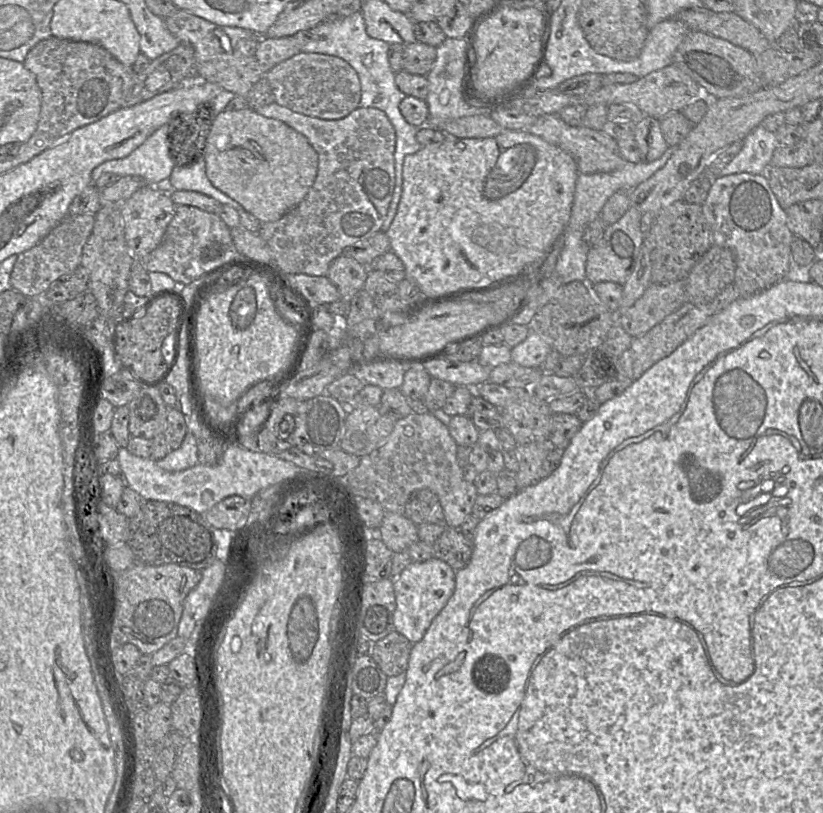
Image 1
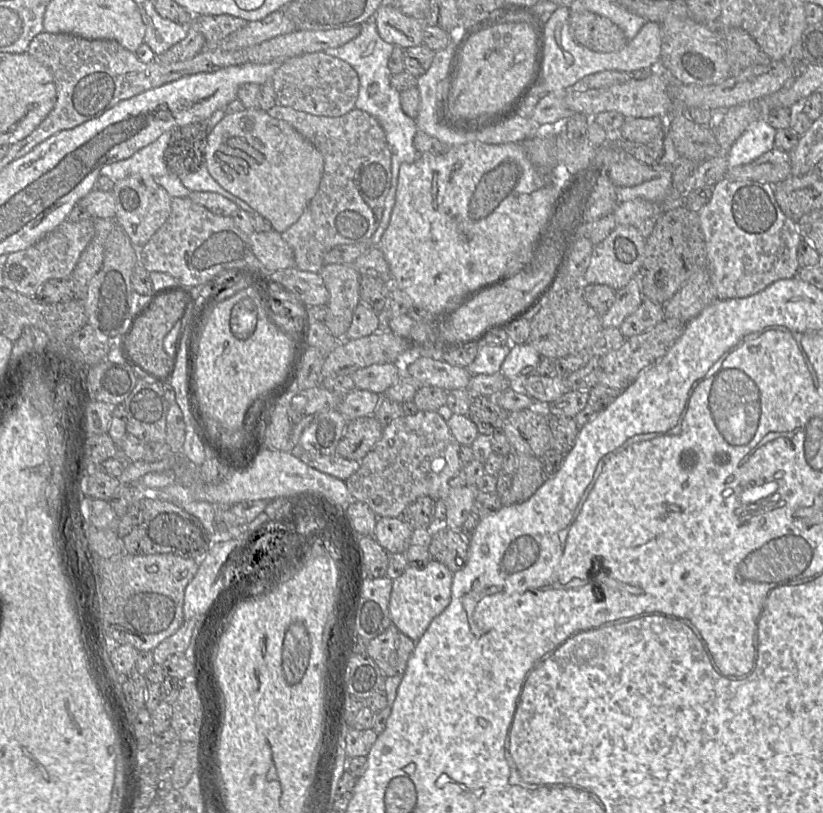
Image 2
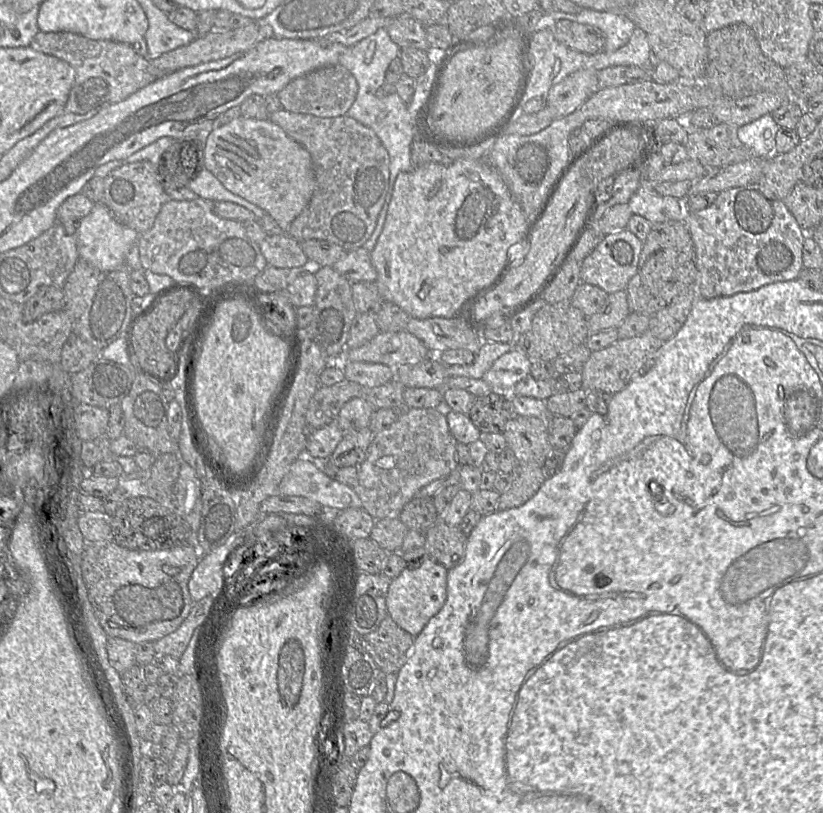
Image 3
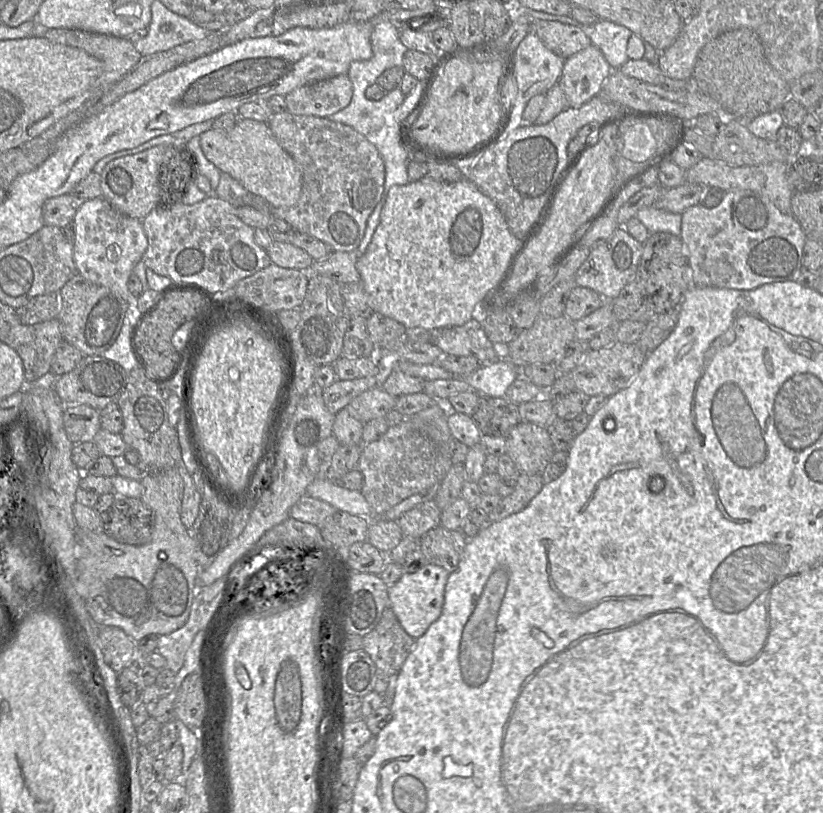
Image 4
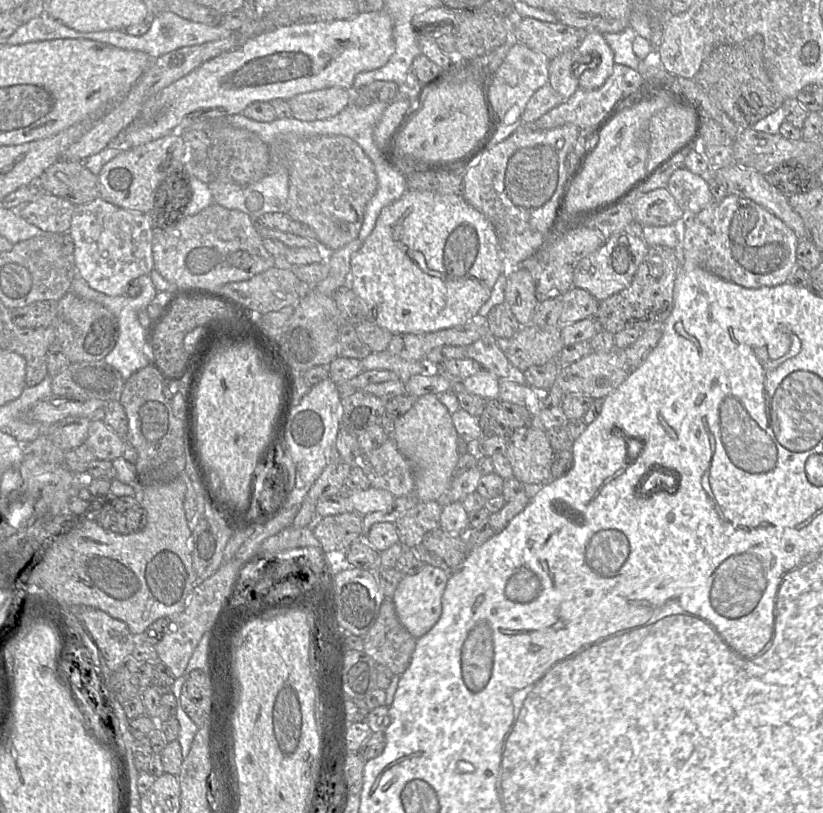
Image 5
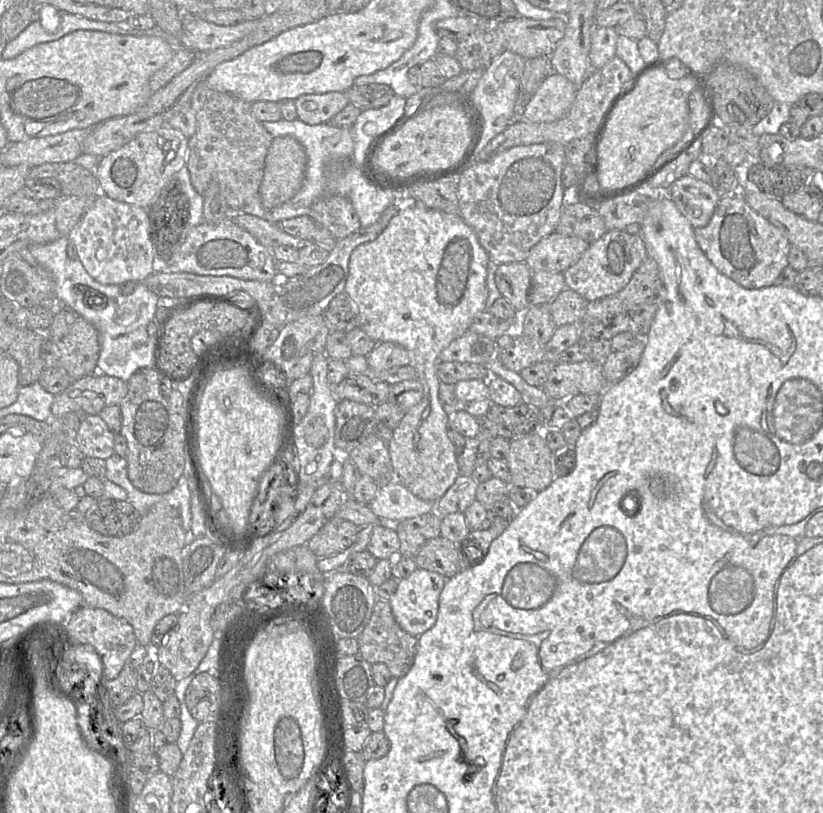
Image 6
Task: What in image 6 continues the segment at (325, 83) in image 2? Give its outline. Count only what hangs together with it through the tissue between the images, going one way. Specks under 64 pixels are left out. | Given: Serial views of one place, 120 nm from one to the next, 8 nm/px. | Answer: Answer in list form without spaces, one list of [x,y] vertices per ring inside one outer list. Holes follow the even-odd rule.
[[[327,92],[322,94],[305,94],[301,95],[294,100],[294,104],[297,112],[297,119],[308,125],[318,125],[330,121],[337,113],[344,109],[349,103],[345,92]],[[312,101],[316,103],[317,108],[313,111],[307,111],[305,109],[305,102]]]

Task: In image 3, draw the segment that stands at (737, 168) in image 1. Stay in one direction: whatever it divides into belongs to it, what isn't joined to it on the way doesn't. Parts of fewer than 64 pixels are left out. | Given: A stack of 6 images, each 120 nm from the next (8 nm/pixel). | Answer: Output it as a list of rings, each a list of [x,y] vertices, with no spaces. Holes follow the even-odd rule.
[[[765,114],[755,121],[738,127],[739,140],[751,151],[751,155],[767,158],[775,152],[776,134],[780,127],[771,114]]]

